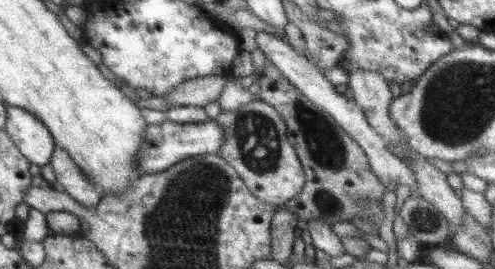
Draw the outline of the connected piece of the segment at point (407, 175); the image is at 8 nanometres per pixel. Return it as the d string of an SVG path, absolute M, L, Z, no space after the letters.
M258 31L255 33L255 42L258 49L269 59L272 67L278 69L286 79L294 86L304 97L310 100L316 107L320 107L332 117L339 127L356 143L358 147L364 151L367 157L370 171L376 175L378 181L387 188L394 189L397 185L407 185L414 191L416 189L416 181L412 177L412 171L408 169L408 165L401 159L393 155L387 149L384 139L380 138L369 127L364 113L360 111L353 100L346 98L343 94L339 94L334 90L334 86L328 82L320 71L312 62L306 60L304 55L296 53L285 40L268 34L268 32Z

